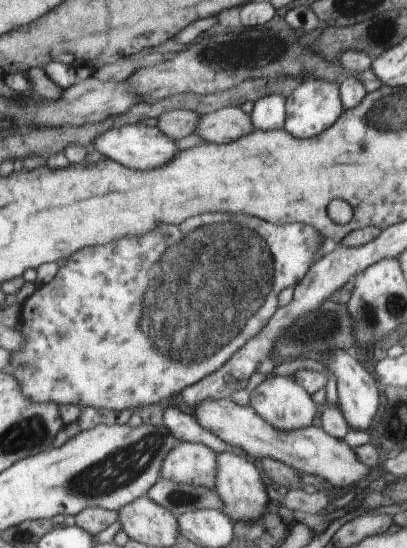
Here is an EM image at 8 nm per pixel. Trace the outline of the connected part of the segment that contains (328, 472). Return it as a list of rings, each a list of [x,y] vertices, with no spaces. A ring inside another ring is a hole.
[[[230,398],[207,399],[191,409],[193,419],[199,423],[199,427],[216,435],[225,445],[237,447],[255,459],[269,457],[294,470],[313,475],[320,482],[327,481],[337,489],[348,485],[353,487],[367,471],[367,465],[359,461],[354,449],[342,438],[329,437],[323,429],[315,425],[285,433],[276,430],[272,425],[267,425],[267,421],[263,421],[262,416],[248,405],[236,405]]]

